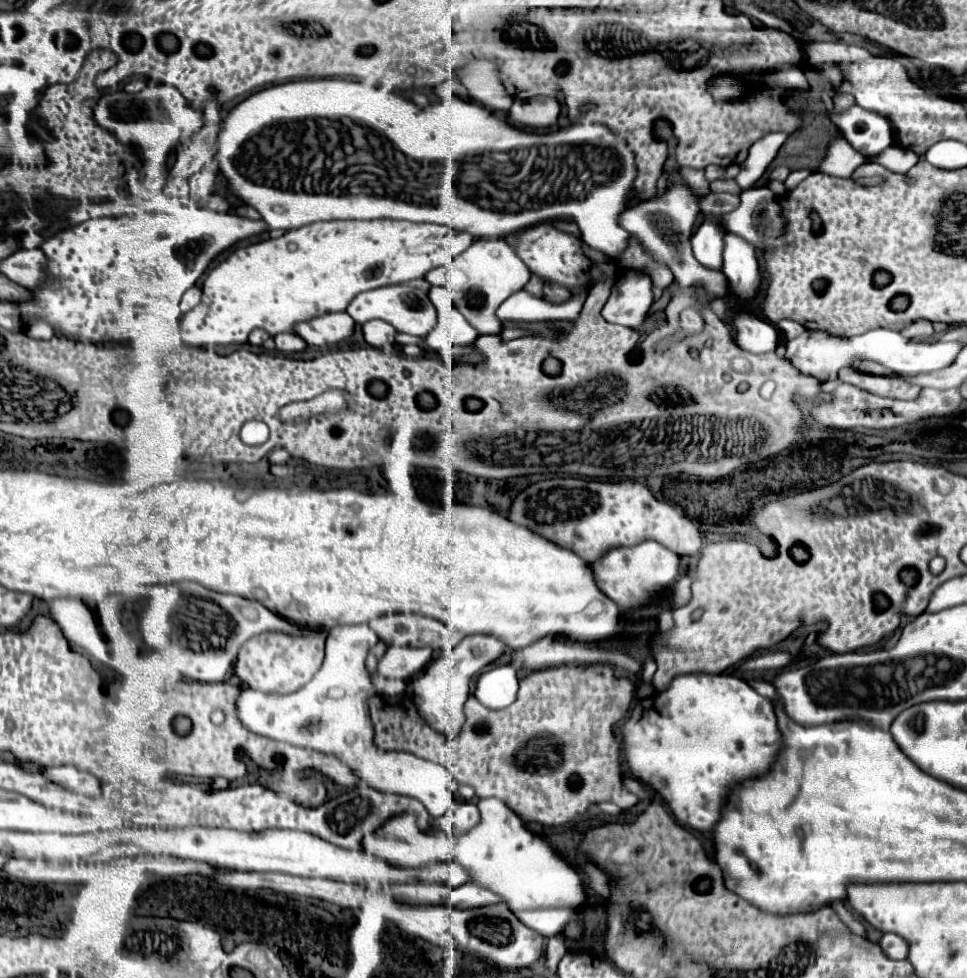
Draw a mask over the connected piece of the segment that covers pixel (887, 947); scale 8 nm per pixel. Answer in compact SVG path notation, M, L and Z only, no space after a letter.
M885 933L883 939L879 941L879 945L887 953L887 957L891 957L891 959L905 959L907 957L907 941L903 941L903 937L899 937L899 935Z

